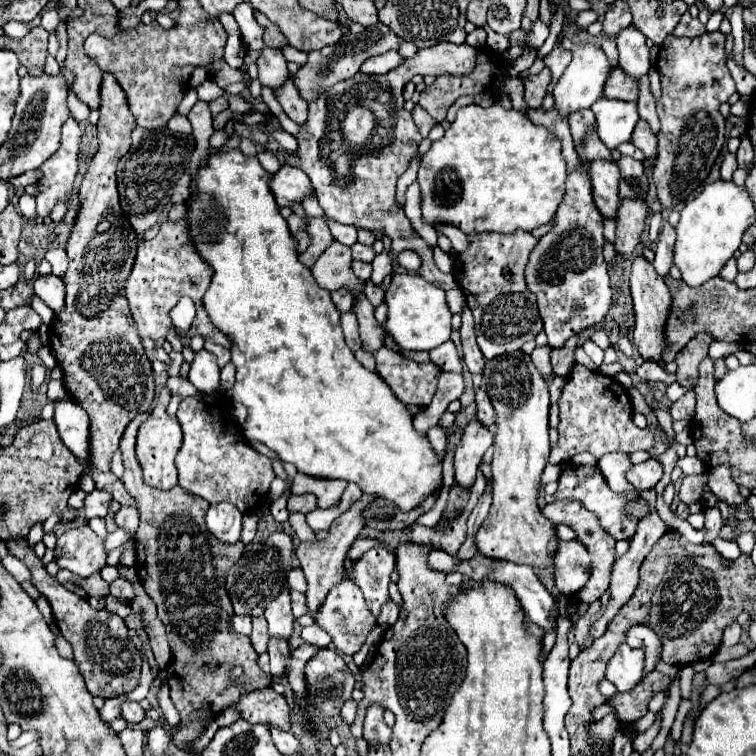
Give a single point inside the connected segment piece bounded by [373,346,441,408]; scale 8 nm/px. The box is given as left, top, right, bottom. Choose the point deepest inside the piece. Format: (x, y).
(413, 383)

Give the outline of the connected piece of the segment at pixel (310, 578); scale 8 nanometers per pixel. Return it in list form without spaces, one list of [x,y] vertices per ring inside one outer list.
[[[363,496],[357,504],[353,504],[347,512],[343,512],[339,518],[333,520],[331,528],[329,528],[329,536],[325,540],[317,540],[317,542],[301,542],[295,548],[295,556],[299,558],[301,570],[305,572],[307,578],[307,606],[309,606],[309,614],[313,614],[313,610],[319,610],[319,602],[323,602],[323,598],[327,596],[327,590],[331,590],[331,586],[335,586],[341,578],[343,578],[343,562],[345,562],[345,554],[349,550],[349,546],[353,544],[353,540],[359,536],[361,528],[359,526],[359,506],[363,506],[363,502],[373,502],[375,496]]]

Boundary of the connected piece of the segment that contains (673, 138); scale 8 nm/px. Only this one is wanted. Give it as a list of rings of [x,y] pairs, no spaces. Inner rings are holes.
[[[721,32],[703,34],[697,38],[675,38],[673,34],[663,42],[657,58],[661,74],[663,96],[657,102],[661,118],[659,152],[653,168],[657,196],[663,208],[671,208],[677,200],[693,194],[705,182],[713,162],[725,140],[725,118],[719,106],[735,92],[735,82],[725,66],[725,36]]]

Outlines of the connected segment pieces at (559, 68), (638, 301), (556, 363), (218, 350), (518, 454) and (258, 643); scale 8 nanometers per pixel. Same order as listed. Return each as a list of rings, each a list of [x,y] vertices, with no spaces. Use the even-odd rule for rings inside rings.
[[[560,41],[554,49],[544,57],[545,66],[551,70],[552,81],[547,88],[547,93],[551,93],[555,84],[563,74],[565,68],[569,65],[572,59],[572,54],[562,46]]]
[[[643,256],[635,258],[631,268],[631,296],[635,306],[635,332],[633,332],[633,344],[643,360],[663,362],[663,352],[667,348],[665,342],[665,322],[671,310],[671,292],[663,278],[655,272],[651,262],[647,262]]]
[[[573,336],[567,340],[563,350],[551,350],[551,364],[557,376],[569,376],[575,366],[575,348],[581,344],[581,336]]]
[[[207,340],[207,342],[205,342],[205,348],[207,348],[207,350],[211,350],[211,352],[217,356],[217,362],[219,362],[219,366],[221,366],[221,368],[231,360],[231,352],[229,352],[227,348],[223,348],[223,346],[219,346],[219,344],[215,344],[215,342],[211,342],[211,340]]]
[[[511,352],[499,358],[487,360],[483,368],[485,390],[495,408],[495,454],[493,454],[493,506],[489,510],[487,520],[477,532],[477,546],[479,552],[491,560],[507,560],[515,564],[527,564],[537,568],[553,568],[553,556],[557,554],[557,532],[555,524],[547,522],[539,514],[537,506],[537,492],[541,472],[547,466],[549,458],[549,384],[541,376],[541,372],[531,362],[531,356],[525,352]]]
[[[253,618],[253,632],[251,632],[251,644],[253,648],[261,654],[267,650],[267,640],[269,640],[269,632],[267,632],[267,620],[261,618]]]

